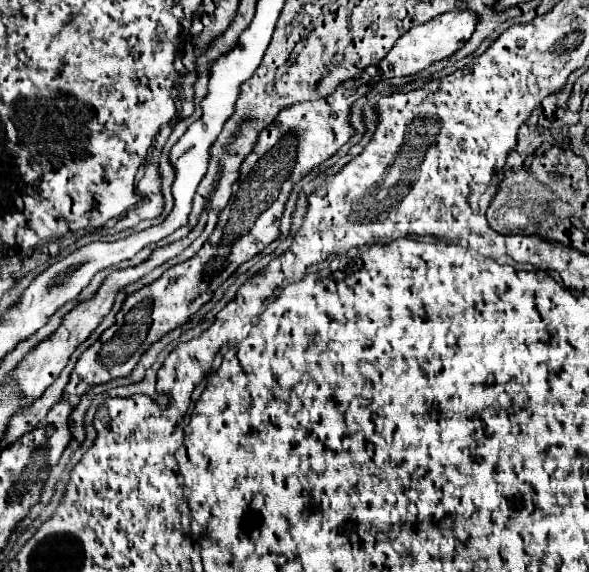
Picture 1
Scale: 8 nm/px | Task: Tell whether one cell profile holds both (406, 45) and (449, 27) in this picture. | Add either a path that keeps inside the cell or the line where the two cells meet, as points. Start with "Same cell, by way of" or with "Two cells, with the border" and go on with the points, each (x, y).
Same cell, by way of (428, 43)

